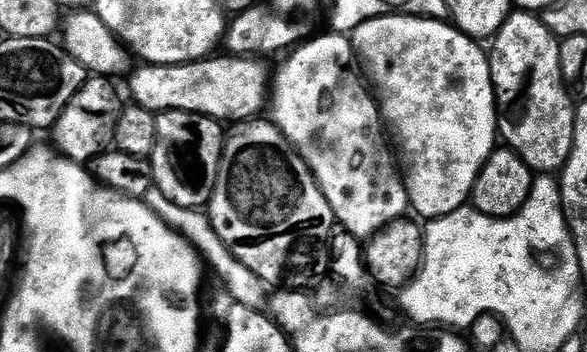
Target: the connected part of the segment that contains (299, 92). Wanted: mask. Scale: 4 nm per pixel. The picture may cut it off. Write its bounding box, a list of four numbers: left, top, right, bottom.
[270,31,410,239]

